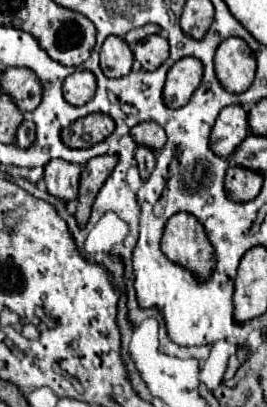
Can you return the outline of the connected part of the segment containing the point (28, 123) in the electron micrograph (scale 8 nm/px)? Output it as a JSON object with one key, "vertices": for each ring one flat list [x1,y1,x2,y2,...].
{"vertices":[[24,120,16,132,16,144,26,150,28,146,32,146,32,142,36,140,36,132,34,132,34,122,32,120]]}

